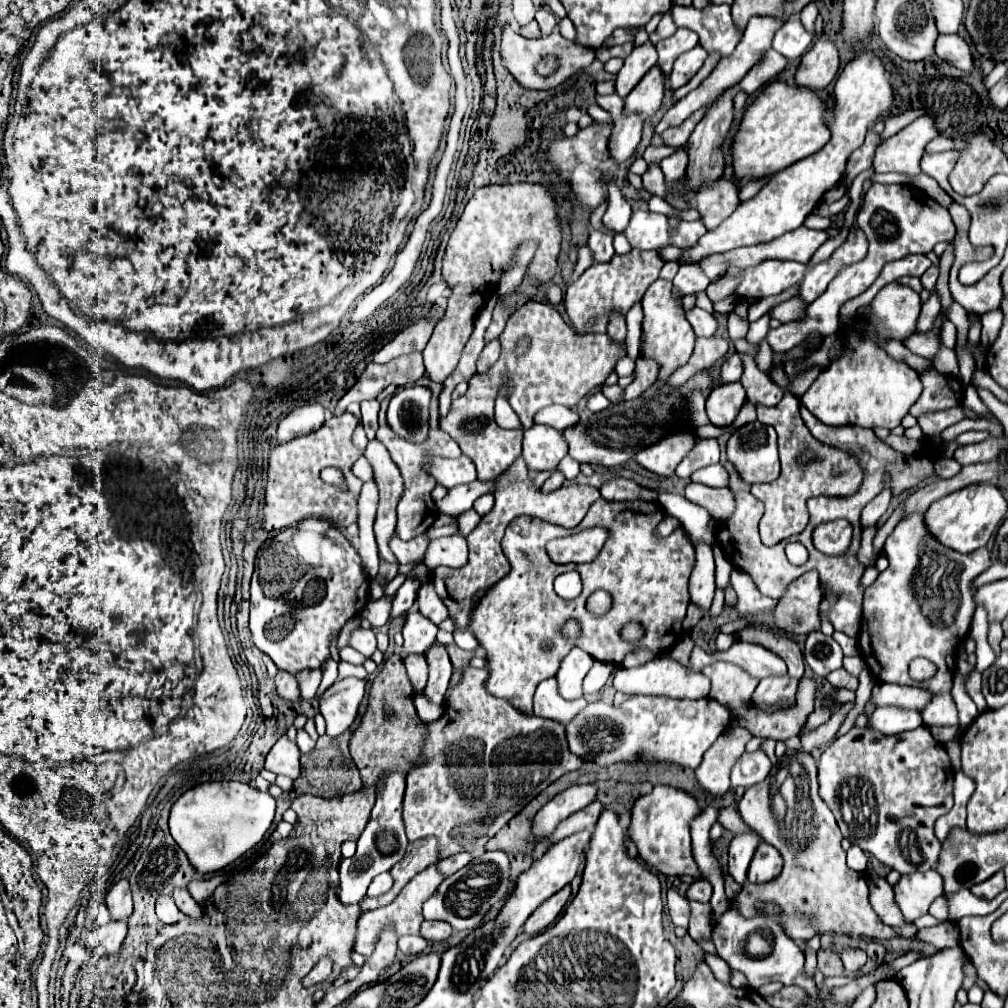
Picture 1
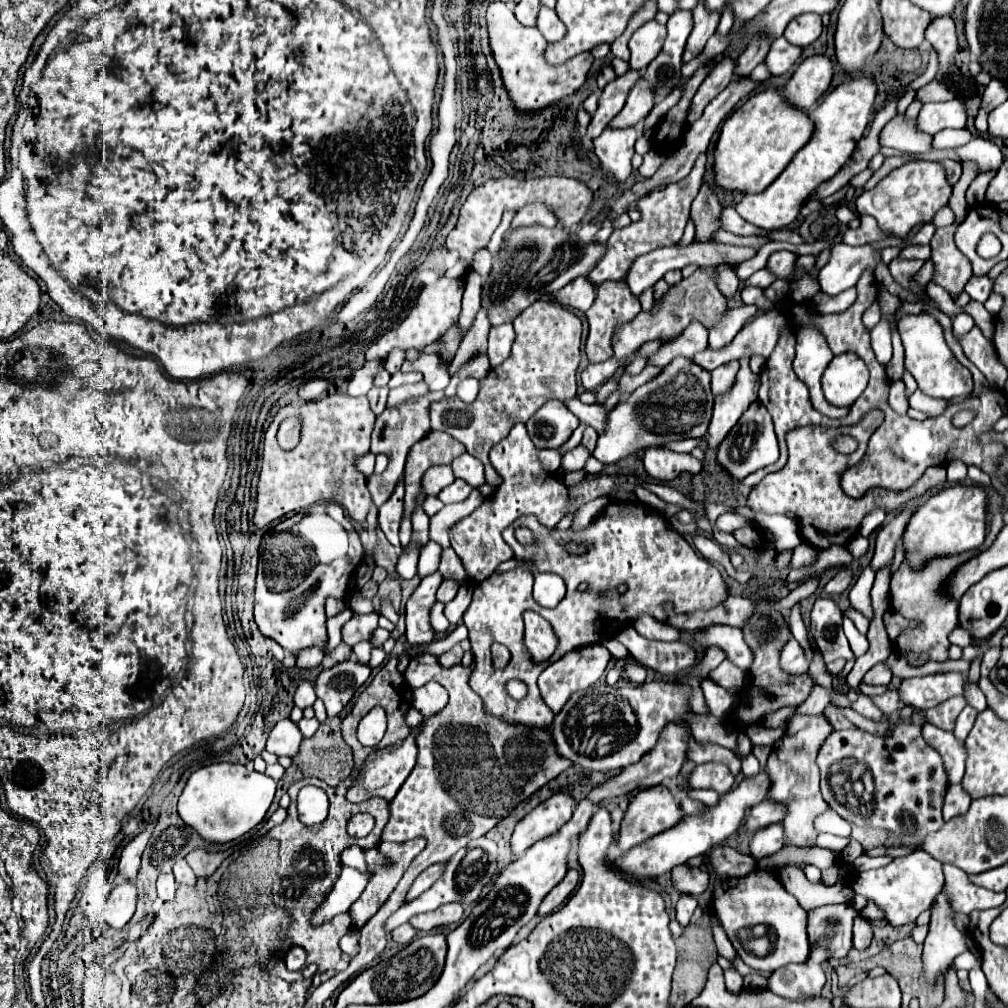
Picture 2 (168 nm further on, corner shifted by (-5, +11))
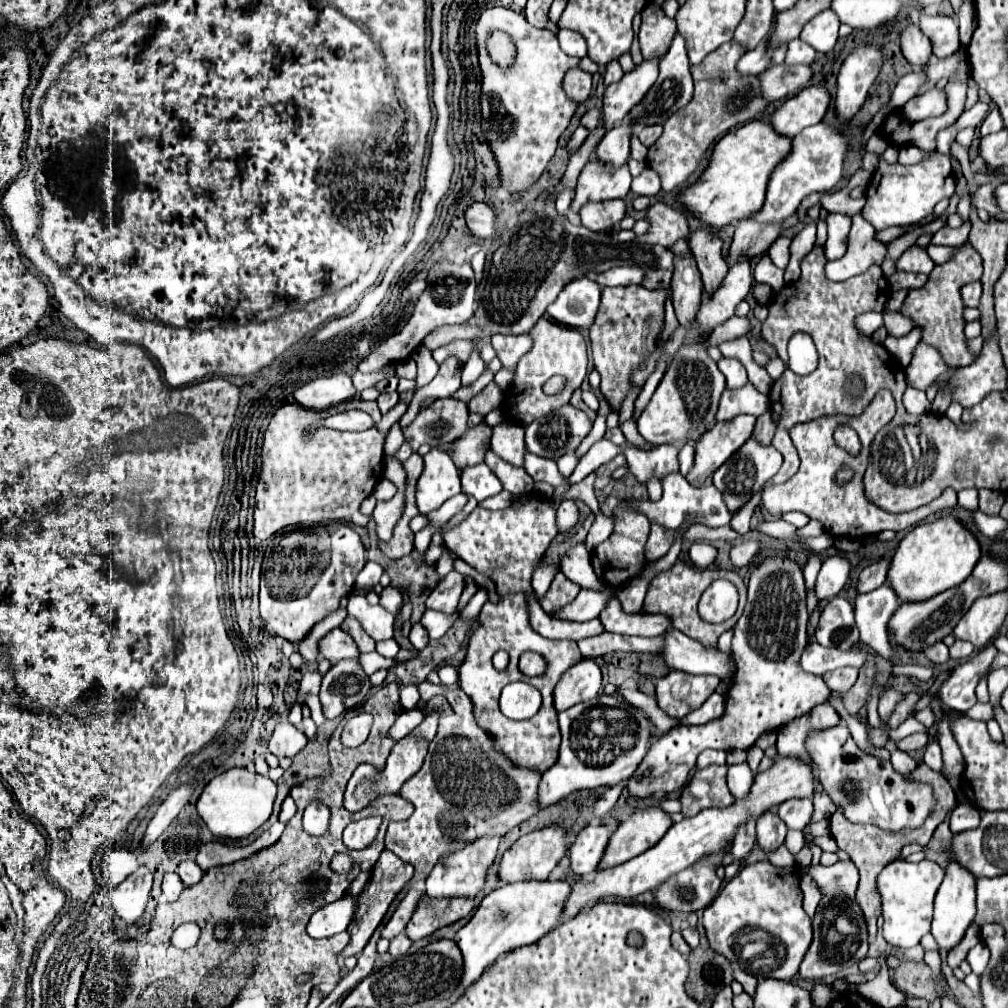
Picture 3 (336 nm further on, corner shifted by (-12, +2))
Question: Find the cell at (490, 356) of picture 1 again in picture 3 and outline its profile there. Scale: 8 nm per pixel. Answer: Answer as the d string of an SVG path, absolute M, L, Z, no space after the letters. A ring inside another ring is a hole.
M528 334L520 336L492 336L492 346L504 368L512 368L518 360L532 348L532 338Z

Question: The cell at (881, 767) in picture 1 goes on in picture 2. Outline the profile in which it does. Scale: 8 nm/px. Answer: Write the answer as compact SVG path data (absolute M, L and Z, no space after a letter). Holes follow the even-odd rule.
M897 721L895 725L891 725L887 735L883 737L877 737L857 727L845 729L845 731L833 731L819 749L817 765L821 769L823 799L845 821L857 827L871 825L871 827L889 831L897 839L901 839L903 847L909 847L915 851L915 849L921 849L927 835L939 831L939 827L945 825L941 817L941 807L949 787L949 777L939 751L933 749L923 739L921 725L915 725L911 721Z

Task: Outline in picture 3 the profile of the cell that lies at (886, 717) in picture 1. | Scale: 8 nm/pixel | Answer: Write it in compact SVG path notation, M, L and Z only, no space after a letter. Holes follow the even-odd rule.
M988 644L974 658L956 666L954 672L950 674L950 678L940 688L940 694L938 694L940 702L946 704L948 708L952 708L954 712L962 712L962 714L968 712L976 702L974 690L976 690L980 678L988 676L988 672L992 670L992 662L994 662L996 654L998 654L998 650L992 644Z

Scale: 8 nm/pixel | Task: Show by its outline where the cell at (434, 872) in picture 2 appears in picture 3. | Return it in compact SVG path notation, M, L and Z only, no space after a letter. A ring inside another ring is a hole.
M410 890L410 892L404 896L404 900L400 900L400 904L396 906L396 910L394 910L394 914L392 914L392 918L390 918L390 922L382 928L382 938L388 938L388 940L390 940L390 938L394 938L398 932L404 932L404 928L406 928L410 916L412 916L412 912L414 912L414 908L416 908L420 896L422 896L422 892Z

